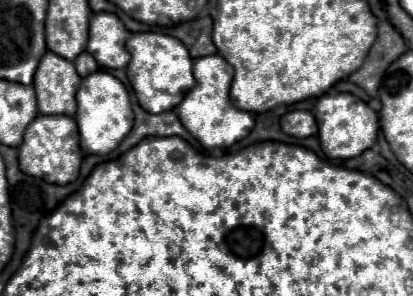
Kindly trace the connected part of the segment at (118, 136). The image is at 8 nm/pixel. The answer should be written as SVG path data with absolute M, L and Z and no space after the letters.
M95 71L95 73L91 73L91 77L85 77L85 79L81 81L79 89L77 89L77 115L75 115L75 121L77 121L77 127L79 127L79 147L83 149L83 153L85 153L85 149L87 149L87 153L91 153L91 155L107 155L107 153L111 153L111 151L127 137L127 133L129 133L131 127L133 127L133 109L131 109L131 101L129 101L129 93L127 93L125 85L123 85L119 79L115 79L111 73L107 73L107 71Z

